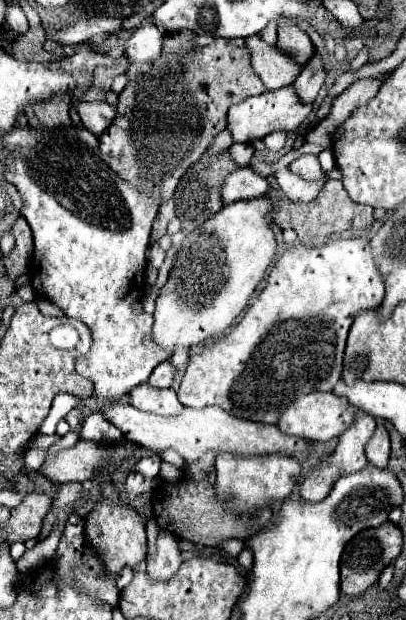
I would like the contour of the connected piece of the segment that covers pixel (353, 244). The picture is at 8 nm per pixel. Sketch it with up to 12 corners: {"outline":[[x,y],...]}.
{"outline":[[371,239],[295,245],[179,401],[275,425],[385,297]]}

